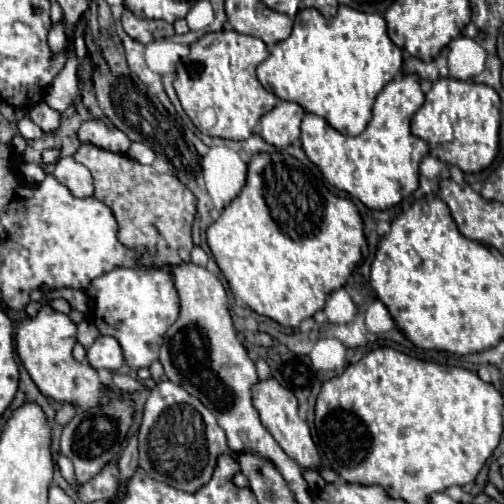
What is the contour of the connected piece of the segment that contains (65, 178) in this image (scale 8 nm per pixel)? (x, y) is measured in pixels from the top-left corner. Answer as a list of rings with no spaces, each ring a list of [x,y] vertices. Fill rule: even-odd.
[[[60,158],[54,164],[54,178],[62,182],[76,198],[94,196],[92,174],[84,164],[78,164],[74,158]]]

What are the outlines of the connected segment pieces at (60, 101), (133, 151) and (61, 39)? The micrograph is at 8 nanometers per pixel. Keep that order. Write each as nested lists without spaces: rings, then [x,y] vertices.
[[[70,48],[64,50],[64,56],[66,64],[60,70],[60,74],[54,78],[54,82],[48,86],[44,96],[44,102],[58,112],[64,112],[68,106],[72,106],[72,100],[78,94],[78,76],[76,76],[78,56]]]
[[[132,142],[130,150],[128,150],[128,156],[140,164],[152,164],[154,162],[154,152],[150,146],[142,144],[142,142]]]
[[[58,24],[50,30],[50,36],[48,36],[48,44],[50,44],[50,50],[52,50],[52,58],[56,58],[64,46],[66,46],[66,34],[64,34],[64,24]]]

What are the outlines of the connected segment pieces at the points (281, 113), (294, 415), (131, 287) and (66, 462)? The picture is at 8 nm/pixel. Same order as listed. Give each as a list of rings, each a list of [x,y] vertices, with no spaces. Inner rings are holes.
[[[280,100],[268,114],[260,118],[258,134],[266,144],[274,148],[286,148],[300,136],[300,122],[304,114],[304,108],[296,102]]]
[[[266,378],[266,380],[258,380],[256,386],[252,386],[252,402],[254,402],[256,412],[260,414],[262,426],[274,436],[274,440],[280,444],[280,448],[292,460],[296,460],[302,468],[316,468],[320,462],[318,450],[316,450],[316,444],[312,442],[306,420],[302,420],[298,414],[296,396],[292,392],[288,392],[284,386],[280,386],[280,382],[276,382],[276,378]]]
[[[114,268],[112,272],[96,278],[88,286],[86,294],[94,302],[94,324],[98,326],[100,334],[110,334],[120,342],[124,360],[130,368],[148,368],[154,360],[158,360],[160,342],[180,312],[180,302],[170,272]]]
[[[60,452],[60,454],[58,454],[56,464],[58,464],[60,474],[64,476],[64,480],[66,480],[66,482],[70,482],[70,484],[74,486],[74,466],[72,466],[72,460]]]

